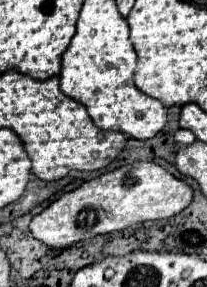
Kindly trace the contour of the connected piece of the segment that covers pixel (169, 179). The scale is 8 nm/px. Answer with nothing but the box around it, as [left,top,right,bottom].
[30,161,190,247]

